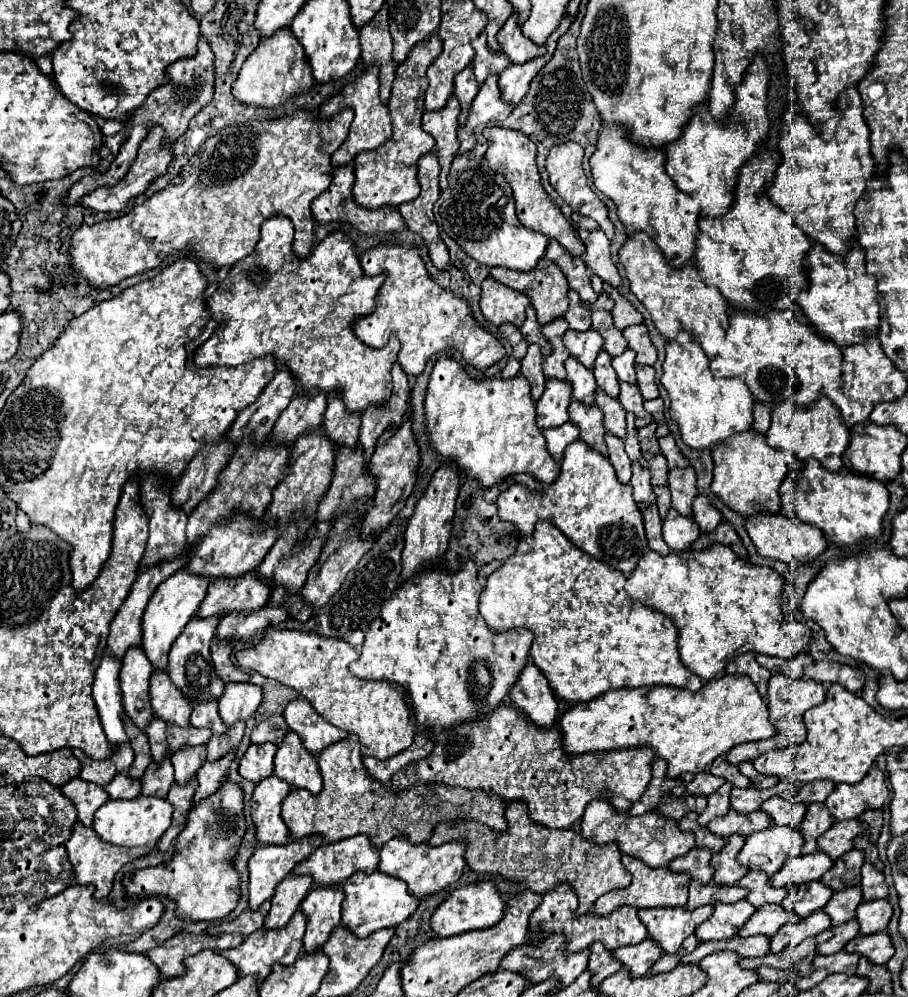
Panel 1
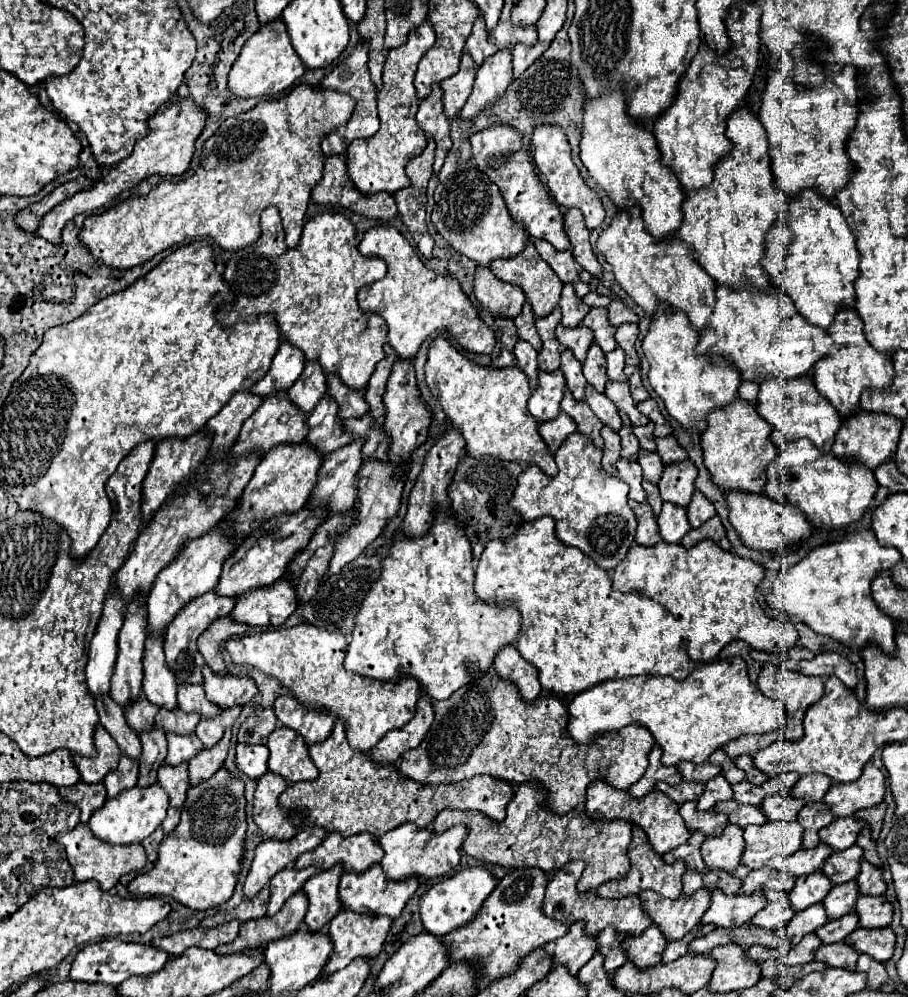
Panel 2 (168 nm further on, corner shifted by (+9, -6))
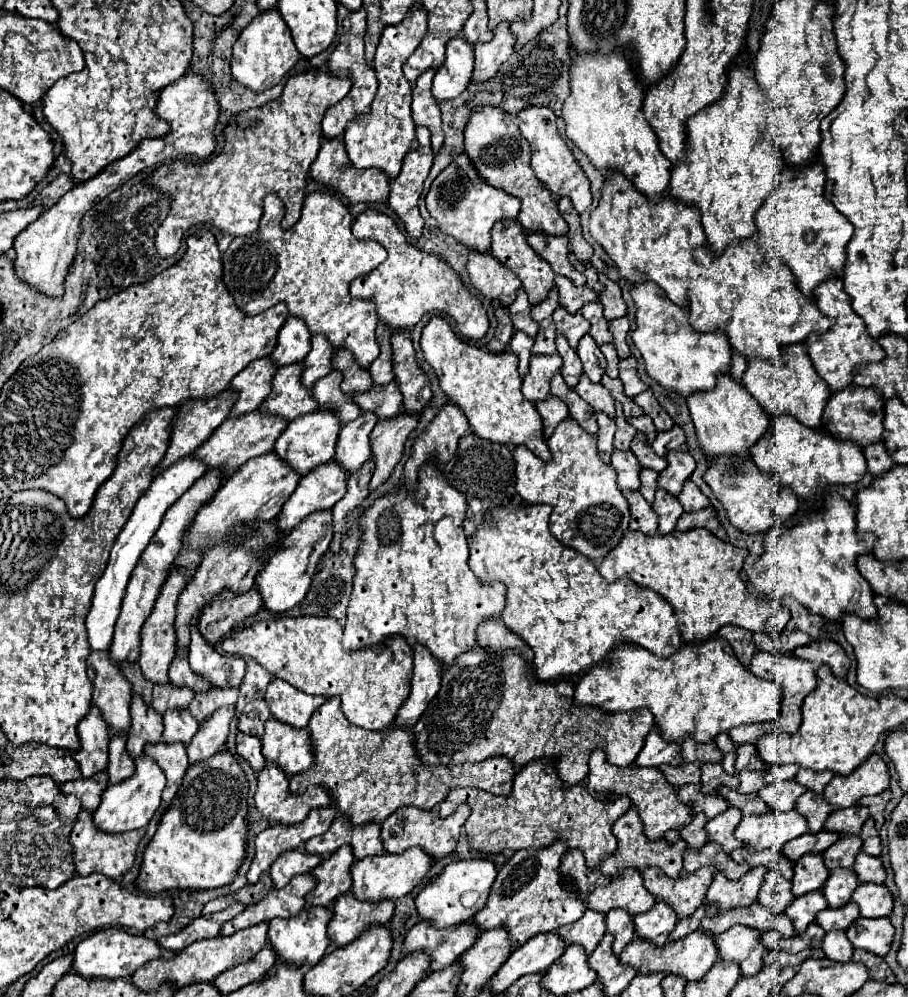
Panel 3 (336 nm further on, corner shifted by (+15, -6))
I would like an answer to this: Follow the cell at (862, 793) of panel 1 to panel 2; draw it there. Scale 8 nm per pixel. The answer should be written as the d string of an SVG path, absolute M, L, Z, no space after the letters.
M867 764L861 778L851 784L833 784L823 802L831 808L835 818L853 816L861 808L869 808L883 802L885 776L873 764Z

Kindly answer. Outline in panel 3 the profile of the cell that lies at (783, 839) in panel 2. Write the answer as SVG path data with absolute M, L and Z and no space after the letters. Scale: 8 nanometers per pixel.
M789 810L785 814L765 812L743 816L735 836L749 846L749 850L777 850L781 852L785 842L807 832L807 822L797 814L797 810Z

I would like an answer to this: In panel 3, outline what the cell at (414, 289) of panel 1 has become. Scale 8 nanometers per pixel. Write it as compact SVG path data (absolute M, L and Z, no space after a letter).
M365 210L355 218L353 234L357 238L373 238L387 250L387 260L377 266L371 274L355 278L351 282L351 296L353 298L373 298L377 304L379 318L391 328L413 328L423 314L447 314L457 322L457 328L467 338L483 338L489 328L487 312L477 296L473 296L465 284L461 282L459 274L437 254L429 254L417 250L407 242L407 238L399 232L397 222L383 212Z

